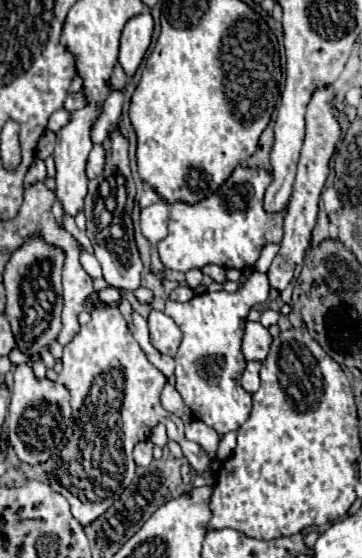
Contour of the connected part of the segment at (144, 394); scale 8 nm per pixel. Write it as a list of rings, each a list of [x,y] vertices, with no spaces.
[[[116,307],[94,311],[92,321],[80,327],[80,333],[74,337],[74,343],[68,343],[64,347],[62,373],[58,375],[58,383],[62,383],[70,391],[72,419],[62,437],[62,443],[58,445],[58,451],[54,451],[54,455],[46,463],[46,475],[50,487],[62,497],[66,497],[74,519],[82,527],[90,525],[100,515],[104,515],[112,507],[112,503],[122,495],[122,491],[132,483],[136,475],[136,465],[132,459],[134,445],[146,441],[156,423],[164,423],[169,440],[180,443],[183,455],[198,473],[202,473],[210,463],[210,459],[202,455],[202,449],[184,437],[184,423],[160,405],[160,393],[166,383],[166,377],[146,359],[144,351],[134,341],[126,319]]]

